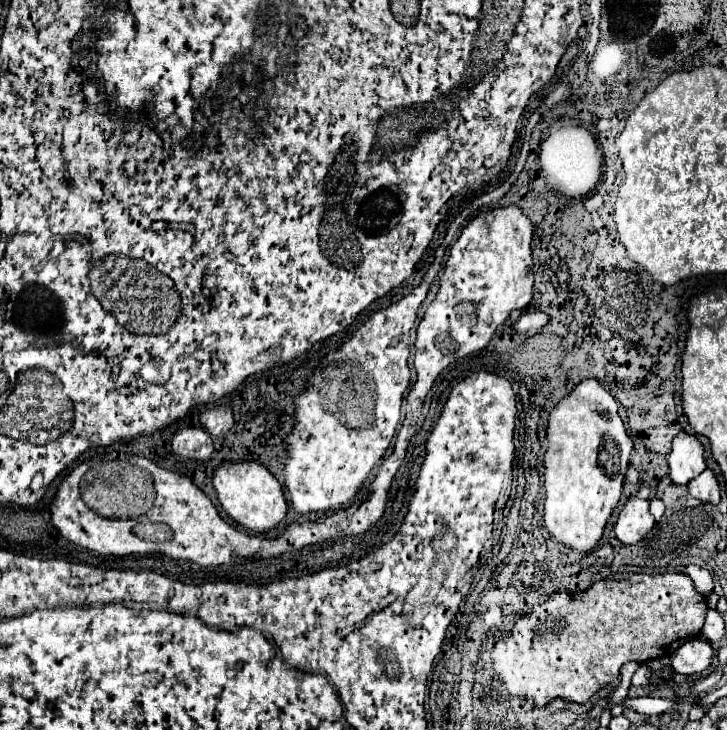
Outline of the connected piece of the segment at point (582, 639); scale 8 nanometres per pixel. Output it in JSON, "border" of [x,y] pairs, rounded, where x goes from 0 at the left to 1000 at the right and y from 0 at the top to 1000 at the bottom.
{"border":[[[861,785],[856,793],[828,793],[817,801],[812,801],[806,810],[790,815],[781,807],[768,807],[754,823],[748,826],[735,826],[721,842],[713,845],[713,851],[707,853],[707,859],[702,862],[702,925],[693,927],[693,941],[696,947],[702,947],[702,955],[713,955],[713,958],[726,958],[732,960],[737,968],[751,968],[757,960],[762,958],[776,958],[776,960],[787,960],[787,963],[806,963],[809,958],[814,958],[823,947],[834,944],[836,938],[842,938],[845,933],[853,930],[853,914],[864,905],[875,905],[875,908],[889,908],[894,903],[905,903],[911,897],[922,897],[927,895],[938,881],[955,875],[963,870],[963,862],[968,856],[968,845],[971,845],[971,821],[955,807],[955,799],[946,788],[938,785],[900,785],[900,788],[886,788],[886,785]]]}

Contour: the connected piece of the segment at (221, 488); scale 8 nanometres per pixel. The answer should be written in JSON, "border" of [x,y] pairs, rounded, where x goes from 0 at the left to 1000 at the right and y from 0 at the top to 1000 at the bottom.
{"border":[[[327,632],[327,634],[305,637],[294,648],[292,659],[294,659],[294,670],[300,675],[300,684],[308,700],[325,716],[330,716],[336,725],[347,730],[369,730],[371,725],[380,725],[396,703],[396,689],[391,684],[388,664],[380,659],[380,653],[366,640],[360,640],[352,632],[344,632],[344,634]]]}

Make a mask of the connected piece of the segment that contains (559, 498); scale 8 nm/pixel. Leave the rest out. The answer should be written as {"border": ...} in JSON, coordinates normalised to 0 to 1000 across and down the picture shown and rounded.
{"border":[[[801,522],[781,544],[776,544],[754,574],[754,618],[748,623],[748,716],[759,736],[781,752],[790,752],[801,760],[814,758],[823,749],[823,741],[831,733],[834,716],[853,686],[856,662],[867,637],[867,623],[872,618],[872,604],[858,590],[858,579],[850,568],[847,547],[820,522]]]}

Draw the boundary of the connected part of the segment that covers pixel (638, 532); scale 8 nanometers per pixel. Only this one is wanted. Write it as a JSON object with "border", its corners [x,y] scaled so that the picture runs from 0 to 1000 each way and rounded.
{"border":[[[867,681],[853,700],[845,730],[856,744],[878,744],[897,727],[900,716],[902,714],[891,700],[891,686]]]}

